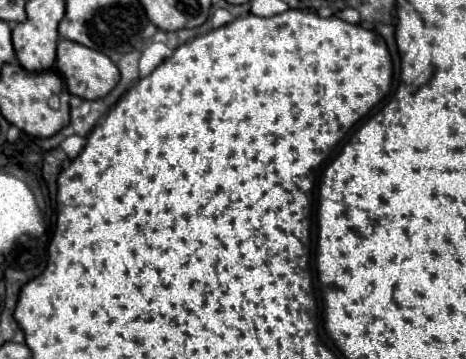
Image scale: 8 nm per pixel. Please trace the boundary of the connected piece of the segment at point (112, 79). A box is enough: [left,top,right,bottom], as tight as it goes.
[56,39,120,99]

